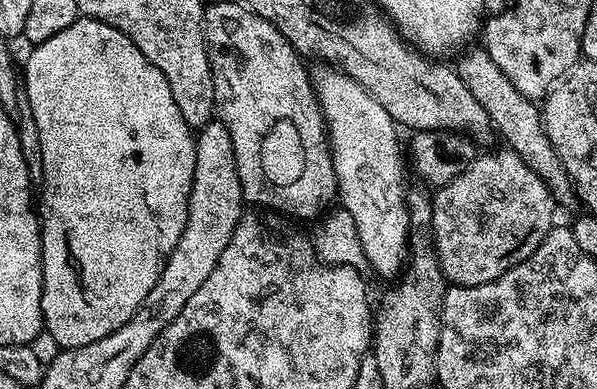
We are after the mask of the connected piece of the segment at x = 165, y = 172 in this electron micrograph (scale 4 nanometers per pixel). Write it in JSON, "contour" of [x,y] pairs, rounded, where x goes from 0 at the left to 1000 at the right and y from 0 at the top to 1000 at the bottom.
{"contour":[[[132,46],[112,67],[112,77],[99,77],[92,98],[79,98],[70,113],[54,116],[49,147],[42,154],[39,180],[39,247],[45,260],[59,321],[65,334],[65,360],[72,391],[72,468],[65,486],[69,571],[69,817],[74,851],[82,853],[85,871],[95,882],[97,897],[131,895],[152,879],[166,879],[166,869],[179,869],[193,848],[206,838],[226,810],[229,794],[241,781],[246,756],[266,725],[283,658],[293,643],[300,612],[307,602],[307,581],[313,581],[317,558],[317,501],[327,458],[327,396],[330,365],[325,332],[300,293],[300,272],[293,272],[293,249],[286,244],[286,221],[280,221],[280,201],[266,190],[266,180],[243,141],[193,67],[179,67],[179,57]]]}

